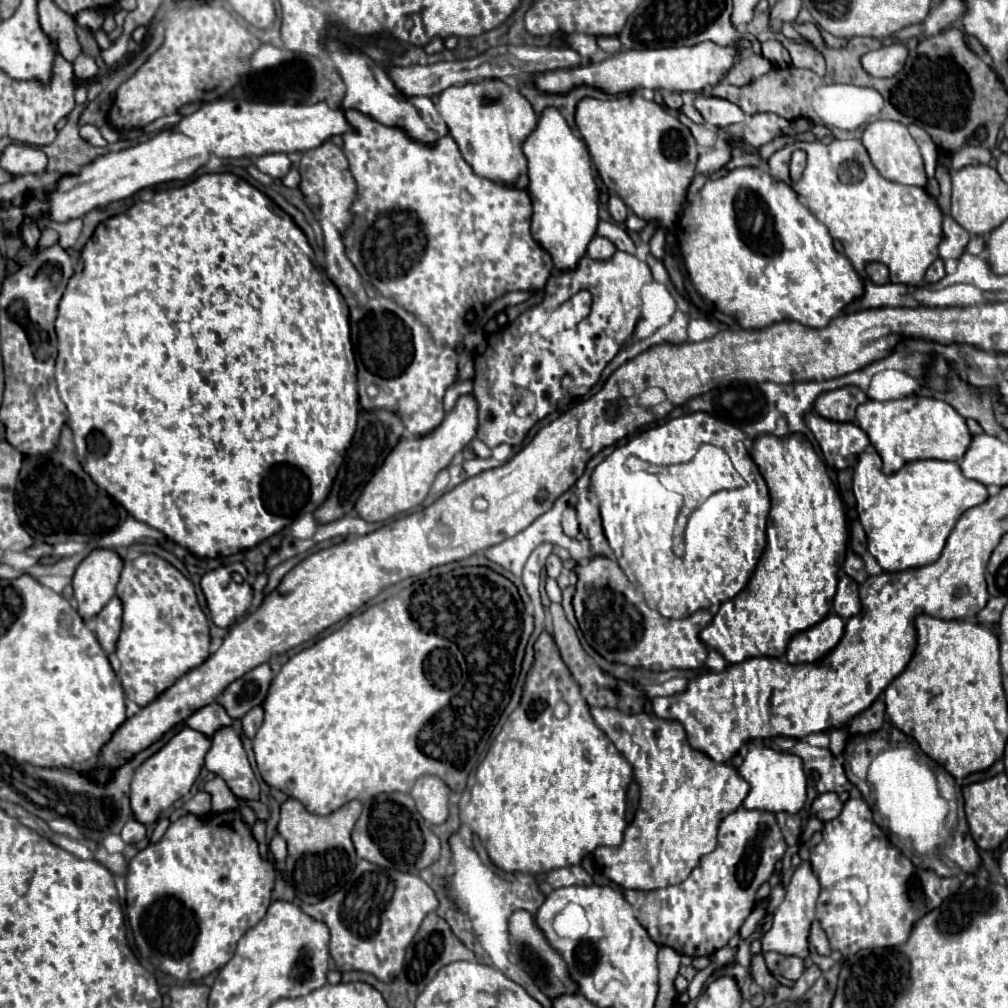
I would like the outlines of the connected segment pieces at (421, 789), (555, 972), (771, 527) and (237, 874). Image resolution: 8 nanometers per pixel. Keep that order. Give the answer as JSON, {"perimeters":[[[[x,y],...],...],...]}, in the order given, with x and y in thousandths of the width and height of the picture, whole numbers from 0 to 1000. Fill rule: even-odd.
{"perimeters":[[[[435,770],[415,772],[407,790],[413,796],[413,804],[427,817],[438,817],[444,812],[446,782]]],[[[512,903],[506,911],[506,938],[508,938],[508,942],[506,942],[508,954],[514,960],[518,960],[544,990],[550,992],[554,988],[573,984],[573,976],[565,970],[558,946],[544,937],[538,923],[532,921],[532,917],[528,915],[528,909],[522,903]]],[[[786,429],[776,435],[768,431],[756,431],[748,437],[744,452],[764,486],[766,504],[762,512],[760,544],[740,583],[728,595],[716,599],[706,617],[694,627],[698,639],[712,645],[724,659],[748,651],[776,653],[784,633],[790,627],[796,627],[819,613],[829,589],[833,554],[837,552],[841,538],[837,499],[831,492],[829,481],[821,472],[817,457],[810,450],[806,438],[798,431]]],[[[234,806],[206,813],[198,813],[192,808],[177,812],[159,835],[145,839],[127,855],[125,909],[139,948],[177,972],[188,974],[210,966],[232,948],[236,931],[262,911],[272,873],[274,863],[270,855],[258,851],[256,835]]]]}

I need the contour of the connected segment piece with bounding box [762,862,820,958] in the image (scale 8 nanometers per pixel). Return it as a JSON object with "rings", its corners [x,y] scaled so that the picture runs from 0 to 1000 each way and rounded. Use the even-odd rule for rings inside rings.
{"rings":[[[796,855],[782,881],[780,881],[780,891],[778,895],[770,901],[768,905],[768,911],[766,911],[766,921],[758,927],[756,931],[756,942],[762,944],[762,942],[768,942],[772,946],[778,946],[778,948],[792,948],[792,950],[802,950],[804,948],[804,942],[802,942],[802,929],[804,929],[804,919],[806,915],[810,913],[808,909],[808,903],[810,903],[810,893],[812,893],[812,887],[813,887],[813,875],[812,871],[808,869],[806,861],[802,855]]]}

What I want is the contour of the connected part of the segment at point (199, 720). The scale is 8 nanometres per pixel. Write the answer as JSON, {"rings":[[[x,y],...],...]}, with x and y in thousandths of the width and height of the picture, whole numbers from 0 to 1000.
{"rings":[[[212,696],[212,698],[202,700],[200,704],[192,706],[185,714],[185,720],[194,724],[194,726],[200,726],[206,732],[210,732],[212,726],[216,726],[218,722],[230,720],[230,712],[224,708],[224,704],[220,704],[220,700],[216,696]]]}

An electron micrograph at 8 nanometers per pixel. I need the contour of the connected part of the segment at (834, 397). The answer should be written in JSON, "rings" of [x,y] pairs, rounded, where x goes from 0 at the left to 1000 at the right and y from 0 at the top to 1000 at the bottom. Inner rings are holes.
{"rings":[[[837,383],[831,387],[823,387],[819,391],[813,391],[808,407],[819,417],[829,417],[829,419],[845,419],[849,405],[857,401],[861,393],[851,387],[849,383]]]}

